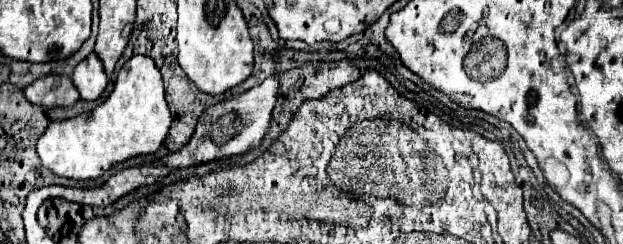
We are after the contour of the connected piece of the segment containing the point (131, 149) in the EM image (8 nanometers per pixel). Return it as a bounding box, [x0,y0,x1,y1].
[36,56,170,180]

